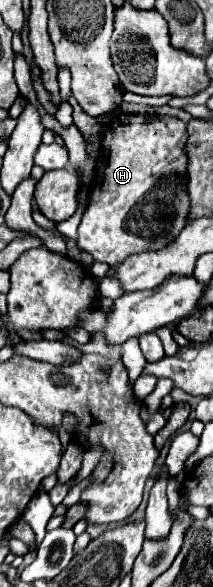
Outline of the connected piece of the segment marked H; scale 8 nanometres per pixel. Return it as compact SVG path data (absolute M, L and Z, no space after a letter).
M117 114L105 128L101 138L101 158L97 158L95 180L89 190L89 204L81 218L77 232L77 246L93 256L95 262L119 264L135 252L159 250L171 244L187 226L189 196L187 196L187 156L183 144L187 142L187 124L161 116L143 122L143 116Z

